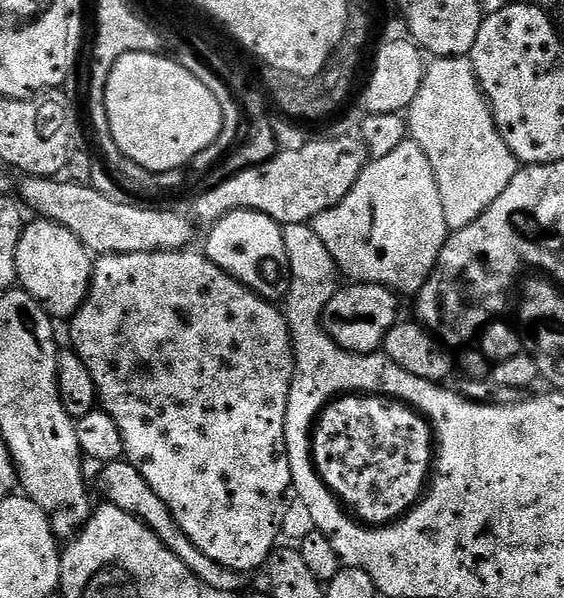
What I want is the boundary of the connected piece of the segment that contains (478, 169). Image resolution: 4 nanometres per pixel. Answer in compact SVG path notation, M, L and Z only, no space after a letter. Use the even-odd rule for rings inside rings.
M435 58L426 65L421 90L417 90L417 98L413 98L410 108L406 109L405 119L410 139L425 150L425 158L433 166L433 174L437 178L437 190L441 190L441 206L445 210L445 222L448 229L458 230L469 226L485 211L513 182L513 178L521 167L519 160L509 150L505 138L495 125L495 115L487 102L487 95L475 77L475 71L467 58Z

